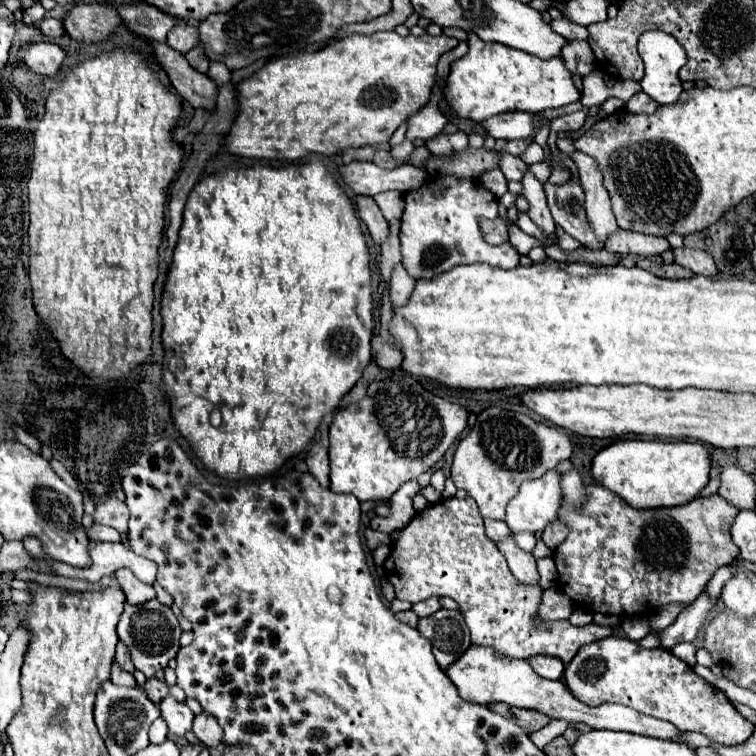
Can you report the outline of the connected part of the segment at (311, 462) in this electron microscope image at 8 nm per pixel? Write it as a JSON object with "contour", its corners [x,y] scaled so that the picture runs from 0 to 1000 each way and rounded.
{"contour":[[[415,585],[405,601],[405,614],[407,614],[407,622],[410,627],[429,643],[434,646],[437,643],[437,632],[434,632],[434,595],[426,593],[421,585]]]}

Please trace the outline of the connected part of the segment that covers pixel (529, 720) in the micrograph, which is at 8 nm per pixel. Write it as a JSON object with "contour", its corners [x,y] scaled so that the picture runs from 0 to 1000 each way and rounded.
{"contour":[[[648,931],[646,934],[651,942],[672,950],[672,952],[680,952],[683,958],[688,958],[698,971],[720,963],[728,950],[720,947],[717,942],[709,942],[709,939],[696,939],[696,937],[680,937],[680,934],[672,934],[672,931]]]}

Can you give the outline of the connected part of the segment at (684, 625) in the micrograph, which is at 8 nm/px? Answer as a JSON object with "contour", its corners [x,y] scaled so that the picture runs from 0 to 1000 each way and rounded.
{"contour":[[[929,786],[913,802],[907,802],[884,831],[868,836],[870,844],[873,844],[876,857],[886,860],[889,854],[894,854],[899,849],[915,849],[942,802],[944,802],[944,796],[934,786]]]}

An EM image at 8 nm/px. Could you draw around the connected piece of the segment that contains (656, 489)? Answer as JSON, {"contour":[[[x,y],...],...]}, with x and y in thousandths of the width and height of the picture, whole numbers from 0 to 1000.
{"contour":[[[820,582],[786,603],[780,627],[791,640],[825,659],[836,672],[902,669],[918,661],[937,640],[939,608],[934,590],[926,585]]]}

